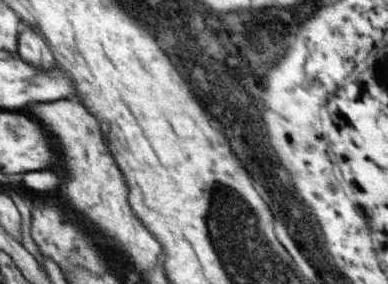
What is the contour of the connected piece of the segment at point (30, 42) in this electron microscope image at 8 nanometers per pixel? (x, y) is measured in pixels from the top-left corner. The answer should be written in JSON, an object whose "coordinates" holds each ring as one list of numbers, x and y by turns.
{"coordinates":[[21,27,18,33,18,54,28,63,46,69,52,69,56,65,52,49,44,41,44,37,34,31,32,27]]}

